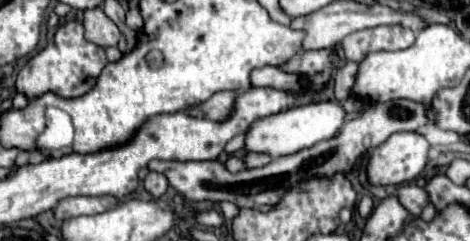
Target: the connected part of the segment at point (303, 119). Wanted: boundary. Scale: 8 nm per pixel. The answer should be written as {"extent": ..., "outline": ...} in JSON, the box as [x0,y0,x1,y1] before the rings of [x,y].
{"extent":[246,101,346,157],"outline":[[[316,101],[308,105],[296,105],[286,111],[262,117],[250,125],[248,137],[246,137],[246,149],[256,151],[256,153],[268,153],[272,157],[282,157],[282,155],[292,155],[302,149],[308,149],[320,141],[336,137],[336,133],[344,125],[346,111],[342,103],[336,101]]]}

